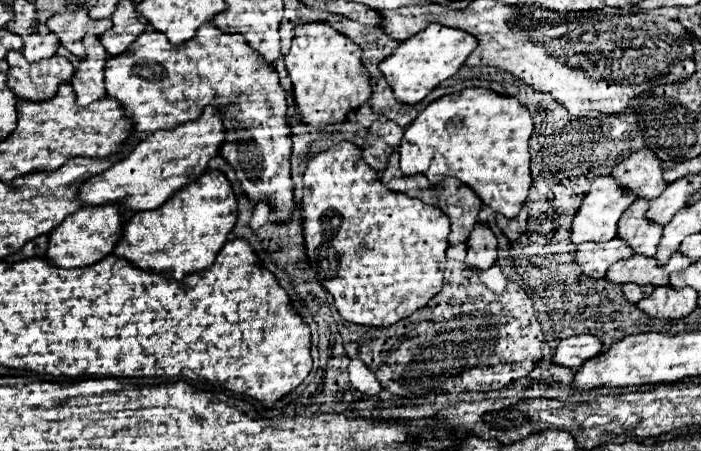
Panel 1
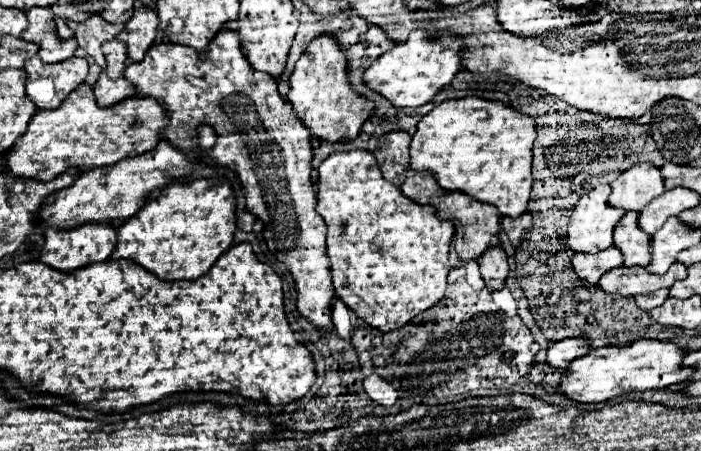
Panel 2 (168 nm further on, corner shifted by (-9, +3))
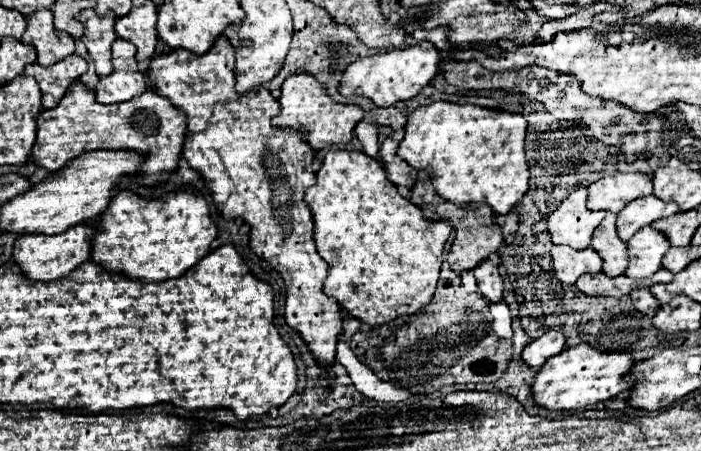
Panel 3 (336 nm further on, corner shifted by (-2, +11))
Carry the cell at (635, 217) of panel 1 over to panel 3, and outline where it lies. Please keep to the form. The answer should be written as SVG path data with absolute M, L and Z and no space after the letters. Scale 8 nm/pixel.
M608 213L598 225L590 247L602 257L602 271L608 277L618 277L626 271L626 243L618 241L614 213Z

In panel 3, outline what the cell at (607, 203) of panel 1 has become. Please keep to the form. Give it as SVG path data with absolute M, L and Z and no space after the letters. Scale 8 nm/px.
M586 187L574 189L556 211L548 217L548 233L554 245L568 245L572 249L586 249L594 229L606 213L586 209Z

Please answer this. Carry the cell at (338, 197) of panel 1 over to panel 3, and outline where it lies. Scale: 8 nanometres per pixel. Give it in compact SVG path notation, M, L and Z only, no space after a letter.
M330 151L316 173L316 185L308 187L304 201L314 219L314 243L328 263L324 293L334 297L354 319L368 325L382 325L400 315L414 315L426 307L436 291L442 265L442 251L450 237L448 221L428 221L420 207L402 197L386 177L382 163L360 151Z

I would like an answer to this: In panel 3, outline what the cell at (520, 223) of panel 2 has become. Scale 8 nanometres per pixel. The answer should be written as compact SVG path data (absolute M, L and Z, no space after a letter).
M510 211L506 215L496 215L494 221L496 221L496 225L500 225L500 229L504 233L504 243L510 245L516 237L516 231L518 231L518 213Z

